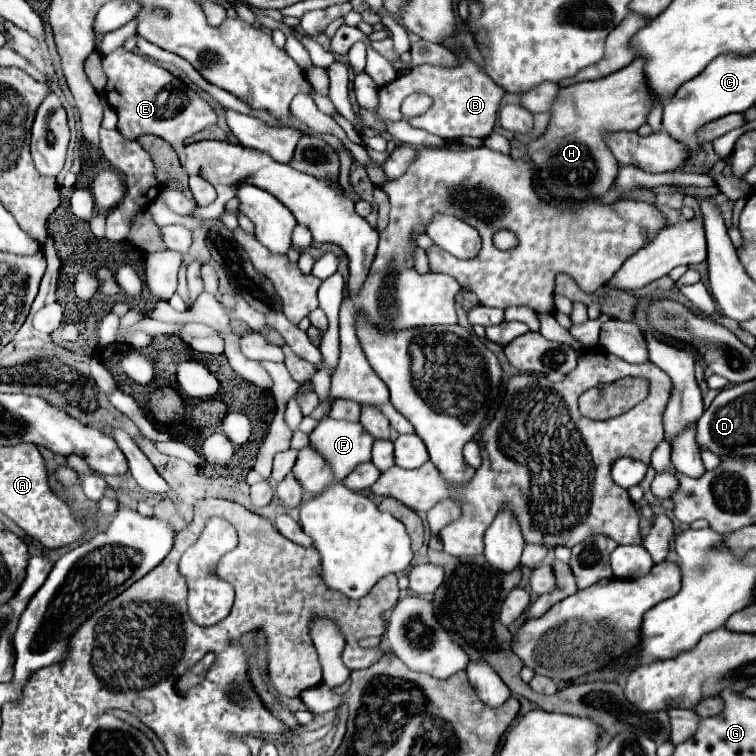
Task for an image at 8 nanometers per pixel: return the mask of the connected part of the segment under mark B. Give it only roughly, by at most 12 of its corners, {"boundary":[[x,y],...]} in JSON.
{"boundary":[[420,65],[380,87],[362,123],[380,135],[412,93],[410,125],[442,139],[492,133],[504,89],[478,65]]}

